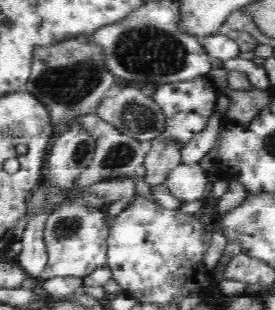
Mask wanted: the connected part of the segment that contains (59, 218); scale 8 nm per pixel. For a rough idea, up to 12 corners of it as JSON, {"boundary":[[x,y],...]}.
{"boundary":[[73,184],[46,220],[39,280],[108,259],[111,218]]}

